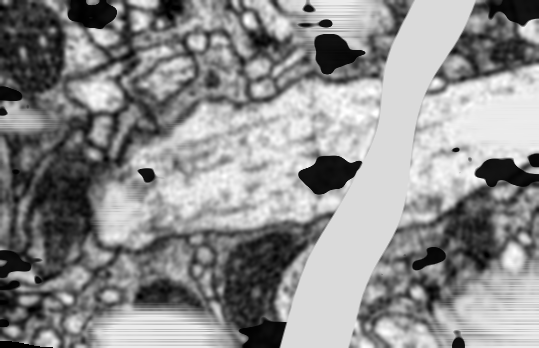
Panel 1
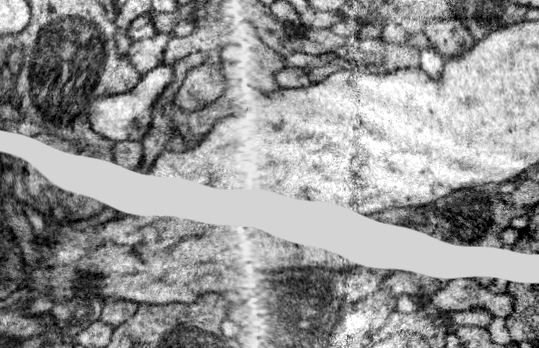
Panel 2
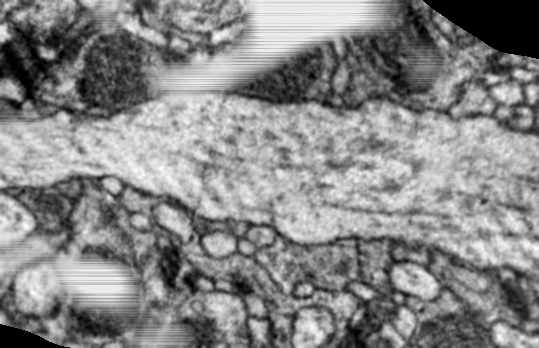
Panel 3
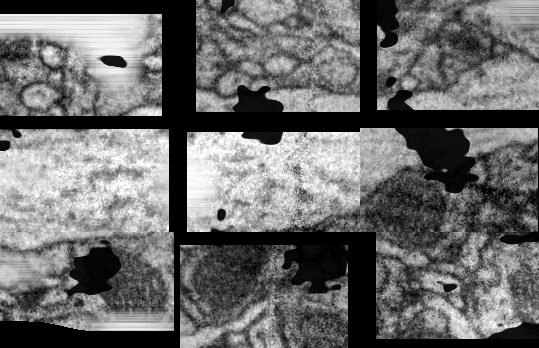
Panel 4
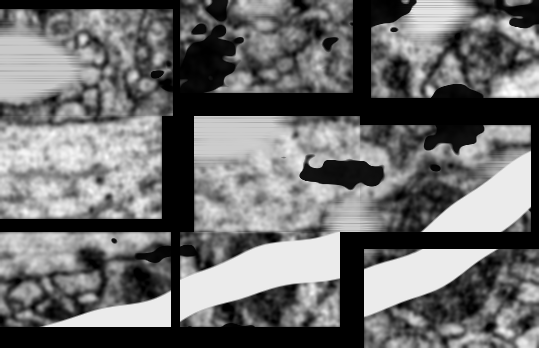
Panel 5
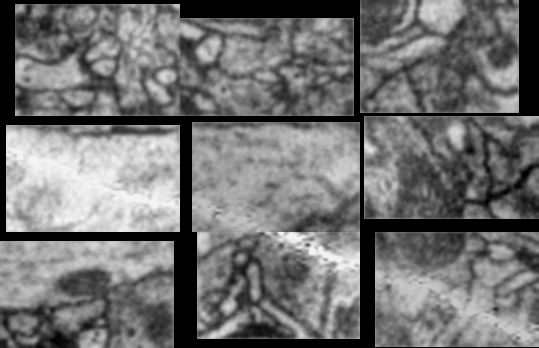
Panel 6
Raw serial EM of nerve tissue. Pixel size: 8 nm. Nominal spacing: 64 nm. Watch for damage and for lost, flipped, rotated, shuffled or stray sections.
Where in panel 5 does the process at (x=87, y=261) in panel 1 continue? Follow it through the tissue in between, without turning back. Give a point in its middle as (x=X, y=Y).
(x=71, y=286)

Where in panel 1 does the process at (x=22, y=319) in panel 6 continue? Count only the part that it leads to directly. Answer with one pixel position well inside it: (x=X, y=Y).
(x=73, y=279)

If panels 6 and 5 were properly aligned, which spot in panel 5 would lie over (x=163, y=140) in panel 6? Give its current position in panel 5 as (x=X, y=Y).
(x=145, y=122)

